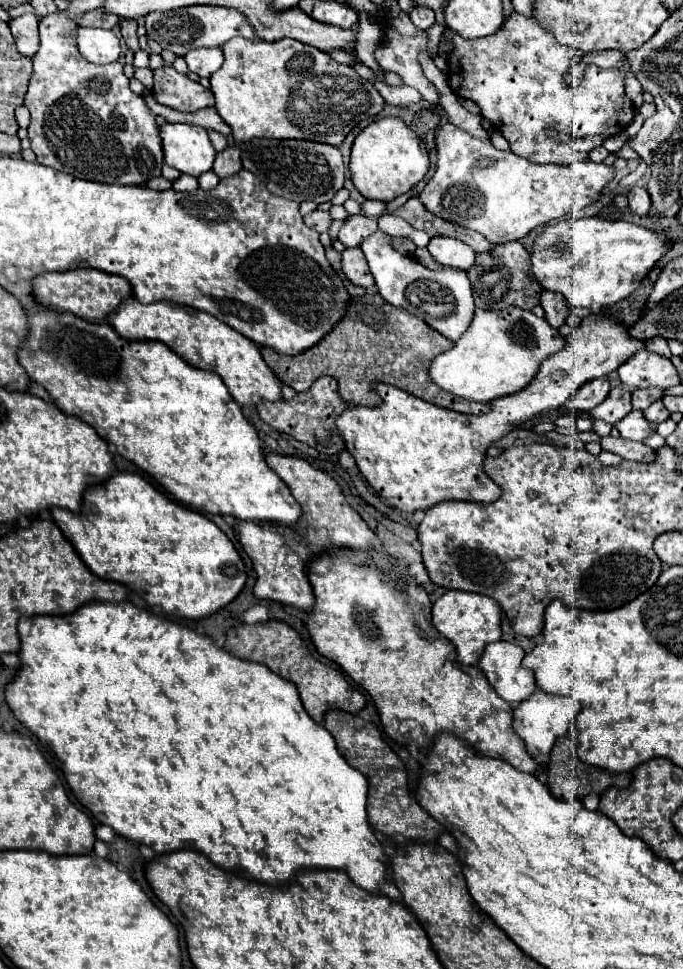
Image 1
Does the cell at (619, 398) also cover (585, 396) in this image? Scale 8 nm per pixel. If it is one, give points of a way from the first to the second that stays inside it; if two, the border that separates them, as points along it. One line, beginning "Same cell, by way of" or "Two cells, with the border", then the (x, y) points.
Two cells, with the border (588, 412), (594, 410), (594, 407), (597, 407), (608, 397), (611, 388)

